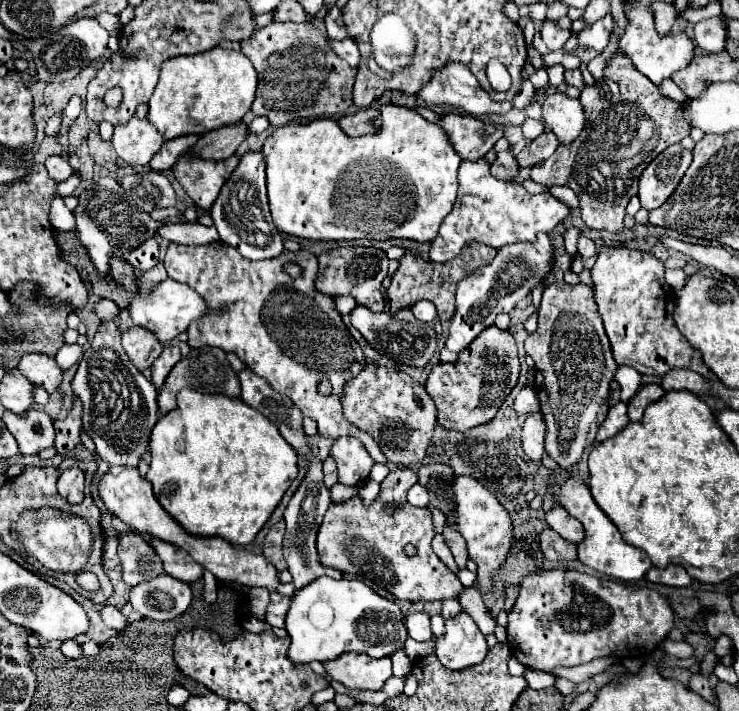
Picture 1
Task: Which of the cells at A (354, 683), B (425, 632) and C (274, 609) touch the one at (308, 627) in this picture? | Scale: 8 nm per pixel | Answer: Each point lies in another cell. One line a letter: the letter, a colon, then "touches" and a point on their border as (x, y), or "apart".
A: touches (357, 652)
B: touches (405, 625)
C: touches (288, 611)

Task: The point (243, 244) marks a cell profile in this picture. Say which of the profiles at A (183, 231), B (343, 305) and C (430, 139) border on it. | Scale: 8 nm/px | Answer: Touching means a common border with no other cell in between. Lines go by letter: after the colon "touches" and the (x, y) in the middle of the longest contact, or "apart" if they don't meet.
A: touches (217, 231)
B: apart
C: touches (266, 194)

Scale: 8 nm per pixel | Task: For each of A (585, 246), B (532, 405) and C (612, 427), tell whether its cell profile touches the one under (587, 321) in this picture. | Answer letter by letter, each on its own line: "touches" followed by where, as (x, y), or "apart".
A: apart
B: touches (537, 398)
C: touches (600, 423)

